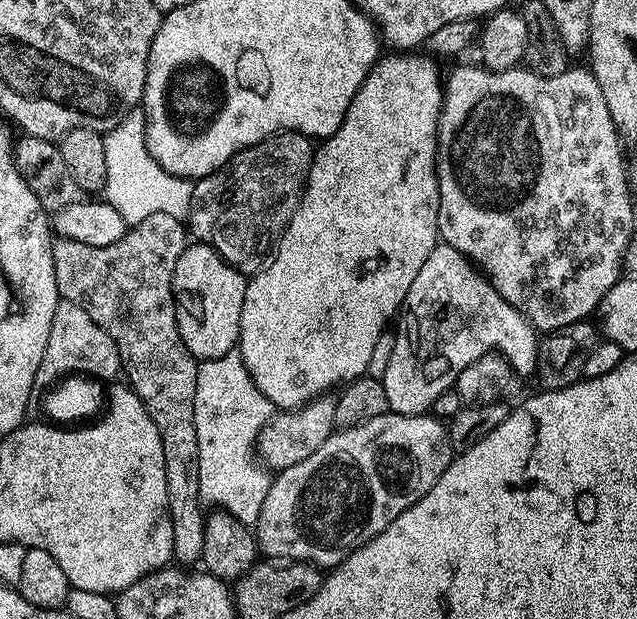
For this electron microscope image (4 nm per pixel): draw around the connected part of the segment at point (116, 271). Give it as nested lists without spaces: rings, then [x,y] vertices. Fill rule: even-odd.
[[[150,214],[150,218],[142,218],[142,222],[131,225],[124,236],[118,238],[118,242],[110,242],[110,246],[86,246],[86,242],[74,242],[73,240],[61,239],[57,239],[52,246],[54,278],[58,282],[60,299],[69,300],[78,306],[82,306],[82,310],[86,310],[86,314],[90,314],[90,318],[94,318],[94,322],[98,322],[98,326],[102,326],[102,330],[106,330],[106,334],[110,334],[110,338],[114,338],[114,342],[118,346],[120,367],[123,375],[125,377],[128,375],[128,377],[126,377],[126,383],[129,388],[133,388],[134,391],[136,391],[138,398],[142,402],[142,406],[146,406],[150,418],[154,418],[154,426],[158,426],[158,434],[162,434],[162,454],[166,458],[166,498],[168,499],[170,518],[172,519],[172,525],[174,526],[174,550],[172,551],[172,555],[184,566],[195,565],[197,561],[201,559],[203,554],[203,534],[206,517],[205,511],[202,509],[199,494],[198,437],[194,424],[194,396],[198,379],[198,361],[195,356],[190,354],[190,350],[186,350],[186,342],[182,342],[182,334],[178,334],[176,303],[172,297],[174,266],[178,266],[178,258],[182,258],[182,250],[187,248],[189,243],[190,236],[186,231],[184,220],[174,218],[174,214]]]

